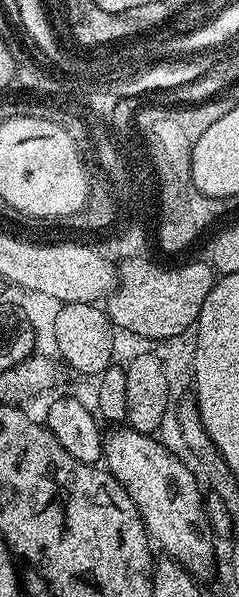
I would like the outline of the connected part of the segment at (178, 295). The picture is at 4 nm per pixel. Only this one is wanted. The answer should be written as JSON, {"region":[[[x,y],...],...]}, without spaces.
{"region":[[[151,262],[130,263],[125,267],[124,288],[122,292],[116,292],[108,297],[107,315],[114,324],[123,326],[124,330],[129,330],[134,334],[141,335],[145,342],[158,342],[175,338],[176,335],[190,331],[196,325],[199,318],[199,310],[203,310],[203,302],[207,302],[207,294],[211,294],[215,283],[215,272],[208,263],[187,264],[174,266],[170,271],[157,271],[151,266]]]}

